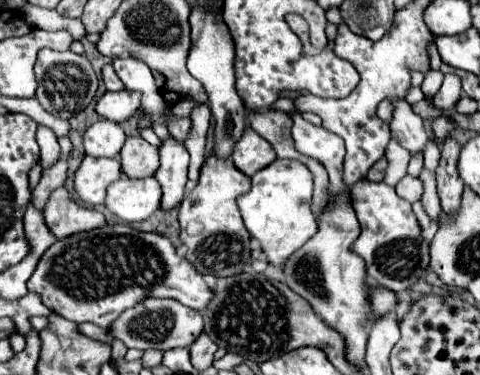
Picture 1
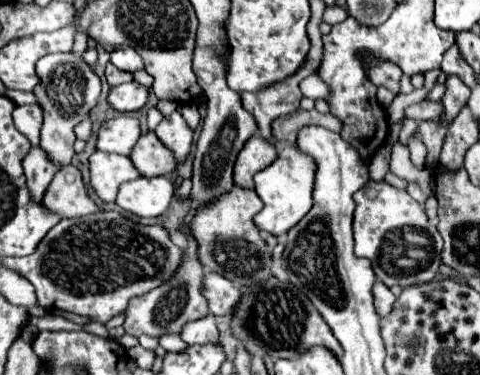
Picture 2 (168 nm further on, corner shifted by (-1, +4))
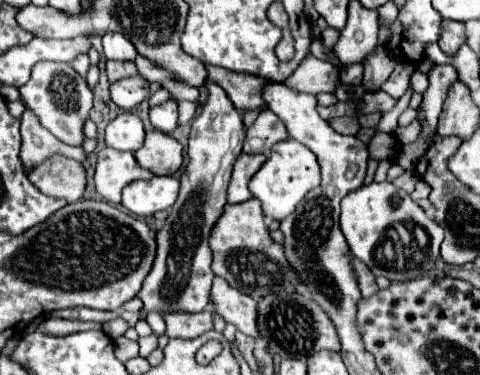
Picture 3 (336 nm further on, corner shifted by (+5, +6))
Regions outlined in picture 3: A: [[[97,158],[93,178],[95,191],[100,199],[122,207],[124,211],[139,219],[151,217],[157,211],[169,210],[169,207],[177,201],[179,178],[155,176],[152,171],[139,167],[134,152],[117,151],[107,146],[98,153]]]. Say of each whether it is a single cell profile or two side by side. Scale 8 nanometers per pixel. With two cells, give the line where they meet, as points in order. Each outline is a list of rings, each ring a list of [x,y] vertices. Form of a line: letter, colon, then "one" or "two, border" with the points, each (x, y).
A: two, border (155, 176), (140, 178), (130, 182), (120, 192), (120, 205)

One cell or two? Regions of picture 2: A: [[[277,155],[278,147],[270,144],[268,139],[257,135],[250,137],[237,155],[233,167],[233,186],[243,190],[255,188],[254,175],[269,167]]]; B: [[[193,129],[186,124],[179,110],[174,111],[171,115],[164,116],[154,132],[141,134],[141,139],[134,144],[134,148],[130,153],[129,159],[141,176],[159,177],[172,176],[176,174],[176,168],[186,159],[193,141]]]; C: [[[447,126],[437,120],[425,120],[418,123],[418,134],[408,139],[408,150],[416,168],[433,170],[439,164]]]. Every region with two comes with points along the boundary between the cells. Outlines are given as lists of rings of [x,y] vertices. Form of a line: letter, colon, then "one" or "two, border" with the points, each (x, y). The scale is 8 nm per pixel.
A: one
B: two, border (152, 132), (173, 152), (173, 156), (179, 164)
C: two, border (418, 133), (426, 149), (424, 167)

